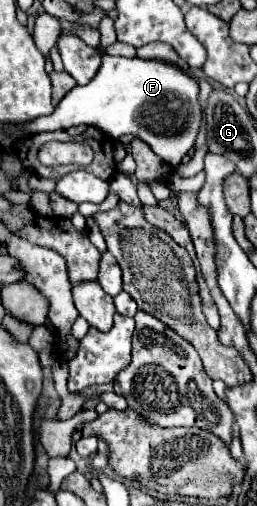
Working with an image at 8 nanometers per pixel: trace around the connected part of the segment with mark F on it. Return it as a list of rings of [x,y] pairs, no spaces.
[[[102,54],[100,70],[92,82],[70,90],[50,116],[30,120],[28,124],[18,124],[16,128],[22,134],[40,134],[68,130],[70,126],[78,124],[96,126],[114,140],[122,136],[136,136],[144,140],[168,166],[176,168],[198,136],[198,84],[190,76],[184,76],[180,68],[160,60]]]

